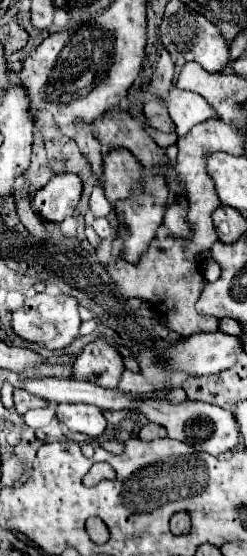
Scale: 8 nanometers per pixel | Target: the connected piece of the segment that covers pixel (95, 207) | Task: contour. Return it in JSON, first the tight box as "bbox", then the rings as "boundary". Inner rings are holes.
{"bbox":[90,185,112,217],"boundary":[[[96,185],[94,191],[92,191],[92,195],[90,195],[90,211],[92,211],[94,217],[106,217],[112,211],[112,205],[106,199],[104,189],[100,185]]]}

